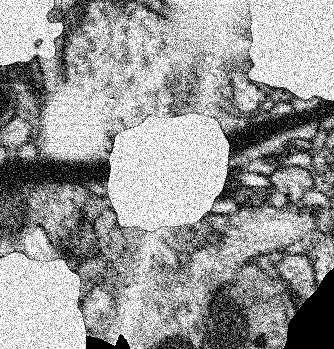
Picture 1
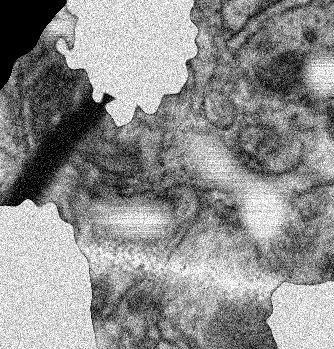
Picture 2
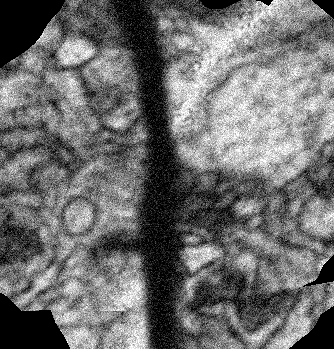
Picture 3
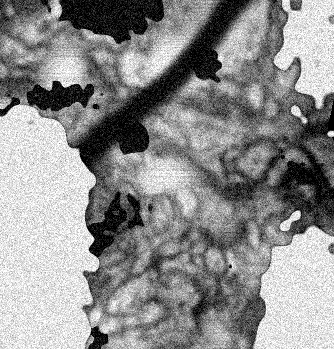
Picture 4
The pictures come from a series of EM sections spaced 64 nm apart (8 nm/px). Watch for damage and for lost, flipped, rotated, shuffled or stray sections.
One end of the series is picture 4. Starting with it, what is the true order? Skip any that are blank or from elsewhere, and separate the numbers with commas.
4, 3, 2, 1

